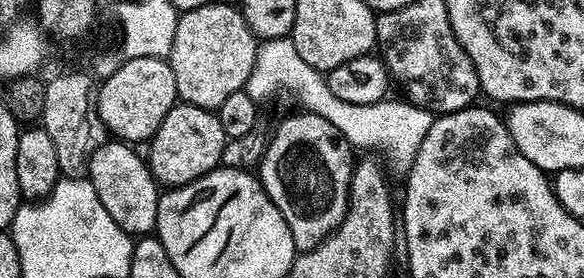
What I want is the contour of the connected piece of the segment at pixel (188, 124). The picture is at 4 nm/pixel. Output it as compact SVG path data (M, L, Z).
M179 101L176 102L173 109L169 109L169 113L165 113L165 121L161 121L157 133L149 141L151 152L146 152L145 158L156 183L167 189L180 187L220 166L221 153L225 149L227 141L225 129L221 129L221 121L214 110Z

